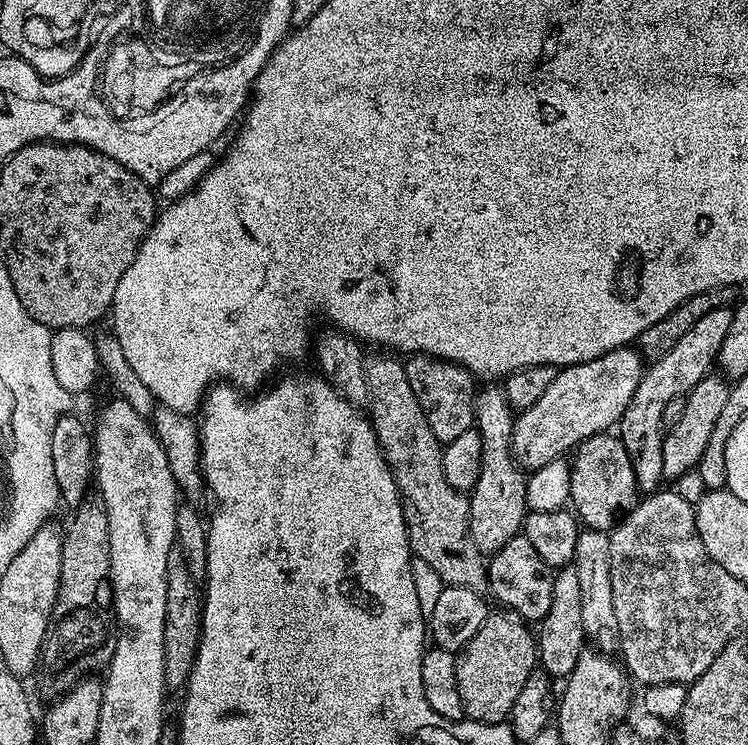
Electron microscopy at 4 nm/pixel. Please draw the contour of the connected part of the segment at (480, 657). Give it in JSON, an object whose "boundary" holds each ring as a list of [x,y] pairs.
{"boundary":[[[489,614],[486,622],[478,626],[478,634],[466,642],[456,657],[456,673],[458,674],[458,695],[462,698],[462,706],[467,719],[477,720],[483,724],[499,724],[505,718],[511,717],[512,707],[517,701],[527,678],[538,667],[538,653],[536,650],[536,637],[533,629],[525,621],[512,614],[496,616]]]}

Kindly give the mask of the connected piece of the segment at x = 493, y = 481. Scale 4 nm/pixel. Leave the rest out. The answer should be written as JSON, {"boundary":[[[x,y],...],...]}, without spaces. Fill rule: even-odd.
{"boundary":[[[488,386],[476,397],[476,422],[474,427],[481,434],[482,456],[481,470],[477,482],[467,497],[469,504],[470,534],[474,545],[485,554],[502,550],[506,542],[521,535],[524,517],[530,509],[526,503],[525,473],[512,455],[513,409],[508,407],[508,399],[503,387]],[[496,387],[496,388],[492,388]]]}

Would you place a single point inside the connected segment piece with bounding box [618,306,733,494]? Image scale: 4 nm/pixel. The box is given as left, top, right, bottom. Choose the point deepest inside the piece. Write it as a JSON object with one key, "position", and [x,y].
{"position":[641,429]}

